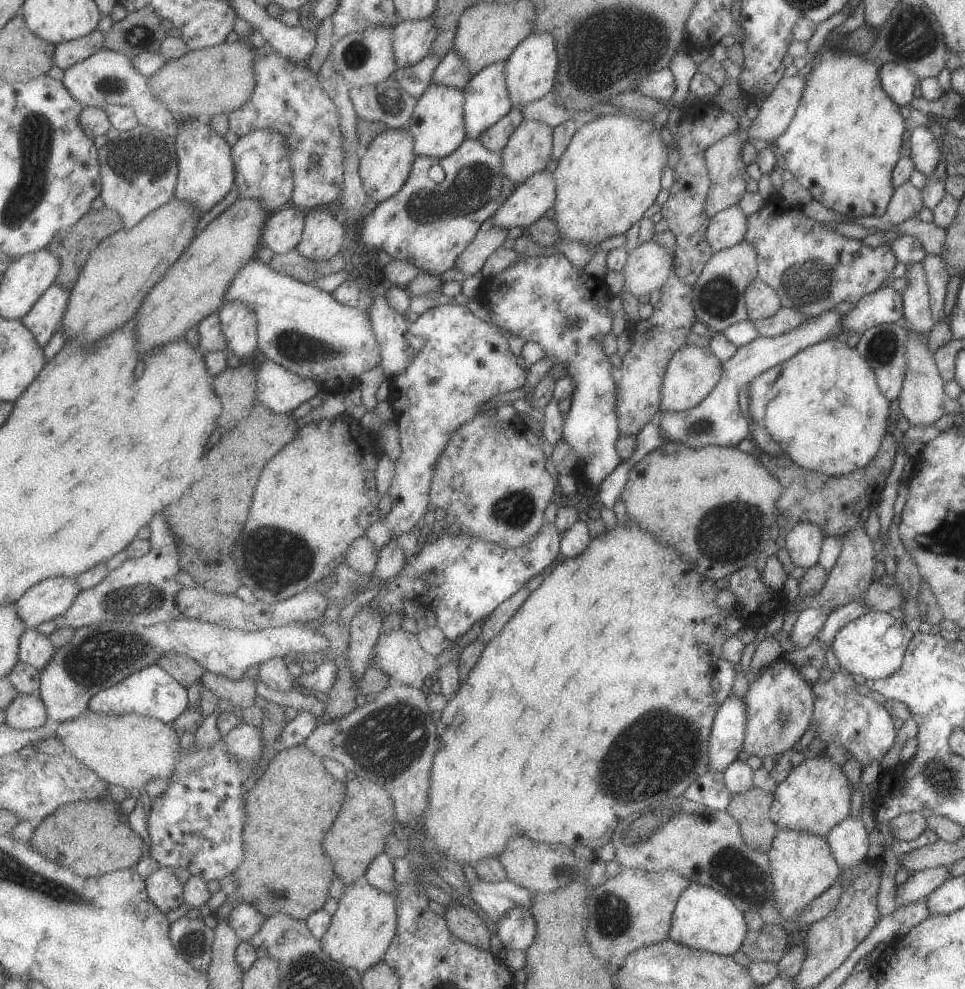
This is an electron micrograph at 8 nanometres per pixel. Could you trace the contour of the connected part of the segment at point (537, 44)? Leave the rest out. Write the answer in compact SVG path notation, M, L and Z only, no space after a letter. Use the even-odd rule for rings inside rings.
M542 30L529 36L519 47L508 64L508 86L516 107L536 101L554 93L558 73L561 69L561 51L554 34L544 34Z

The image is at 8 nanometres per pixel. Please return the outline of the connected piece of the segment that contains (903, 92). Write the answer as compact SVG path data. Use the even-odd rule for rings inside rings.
M886 62L880 65L880 82L884 92L894 100L898 106L910 105L914 98L914 90L920 78L906 68L904 64Z

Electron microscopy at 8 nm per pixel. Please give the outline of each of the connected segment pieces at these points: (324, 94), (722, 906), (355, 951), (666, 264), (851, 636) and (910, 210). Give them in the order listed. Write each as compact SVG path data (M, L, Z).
M270 42L257 49L258 86L250 102L230 114L231 130L240 138L264 128L274 128L286 136L296 174L292 205L309 211L340 202L346 190L348 168L346 136L336 100L324 88L321 74L311 69L308 60L294 62L290 56L278 52Z
M691 882L676 903L669 938L690 948L728 956L741 949L748 930L744 913L727 896Z
M361 881L350 885L344 896L338 900L339 908L328 934L322 938L326 952L342 964L355 968L361 973L384 961L399 931L398 895L400 893L384 892Z
M657 242L639 243L628 254L623 270L624 289L636 298L661 289L674 272L675 252L668 252Z
M870 611L841 628L830 648L841 668L848 670L857 680L883 679L900 670L910 637L904 621L894 618L890 612Z
M910 181L901 184L892 195L886 213L892 224L900 224L909 218L915 217L924 207L922 192L914 187Z

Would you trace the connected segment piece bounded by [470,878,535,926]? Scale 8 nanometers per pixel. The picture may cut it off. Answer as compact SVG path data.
M480 878L480 882L470 883L470 897L477 902L495 923L500 922L502 914L508 910L522 906L532 909L535 893L508 878L500 882L488 882Z

